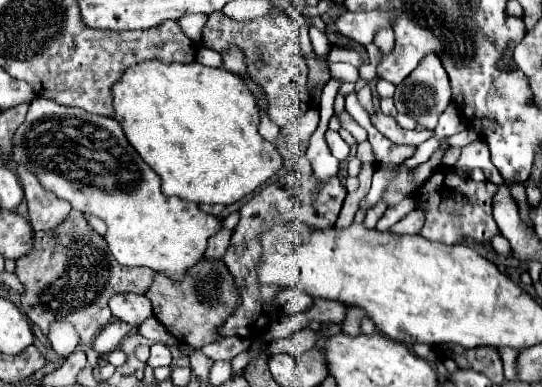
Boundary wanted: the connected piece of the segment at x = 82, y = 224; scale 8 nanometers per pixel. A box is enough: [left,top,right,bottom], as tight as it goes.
[16,211,154,347]

